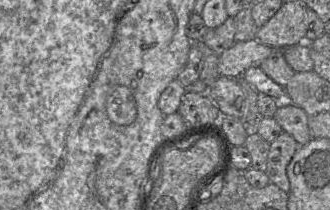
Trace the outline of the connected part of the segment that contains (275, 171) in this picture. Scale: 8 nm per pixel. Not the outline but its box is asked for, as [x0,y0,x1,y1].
[265,132,299,193]

